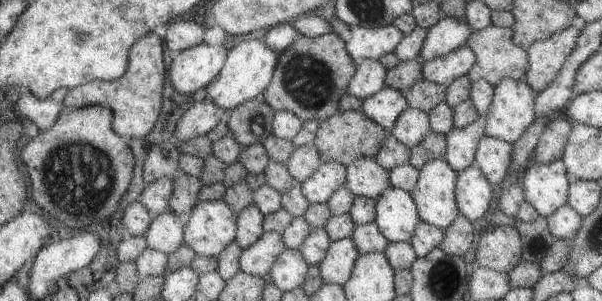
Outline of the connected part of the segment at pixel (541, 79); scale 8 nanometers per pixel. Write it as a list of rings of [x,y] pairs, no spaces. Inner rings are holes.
[[[571,25],[545,40],[535,41],[526,50],[528,69],[523,82],[535,92],[541,92],[557,76],[579,36],[579,29]]]

